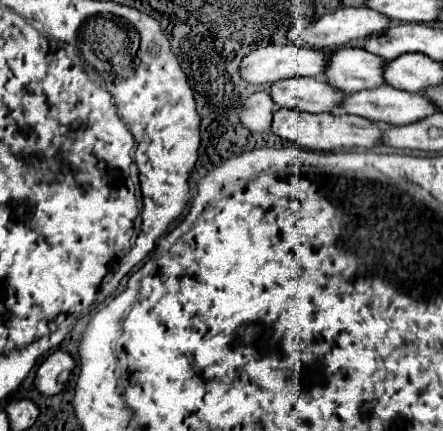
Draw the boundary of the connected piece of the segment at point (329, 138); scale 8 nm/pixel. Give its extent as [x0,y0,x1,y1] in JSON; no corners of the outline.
[270,110,380,150]

